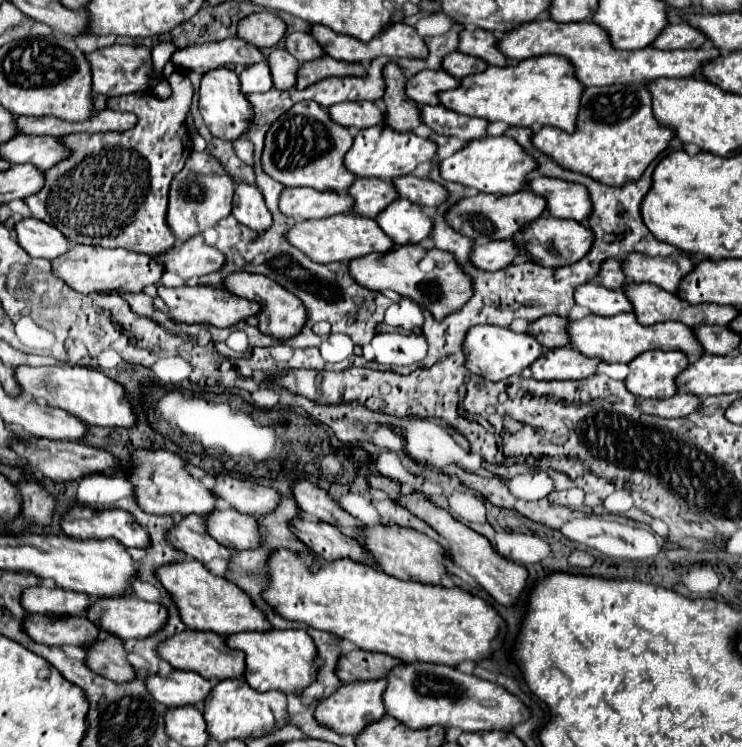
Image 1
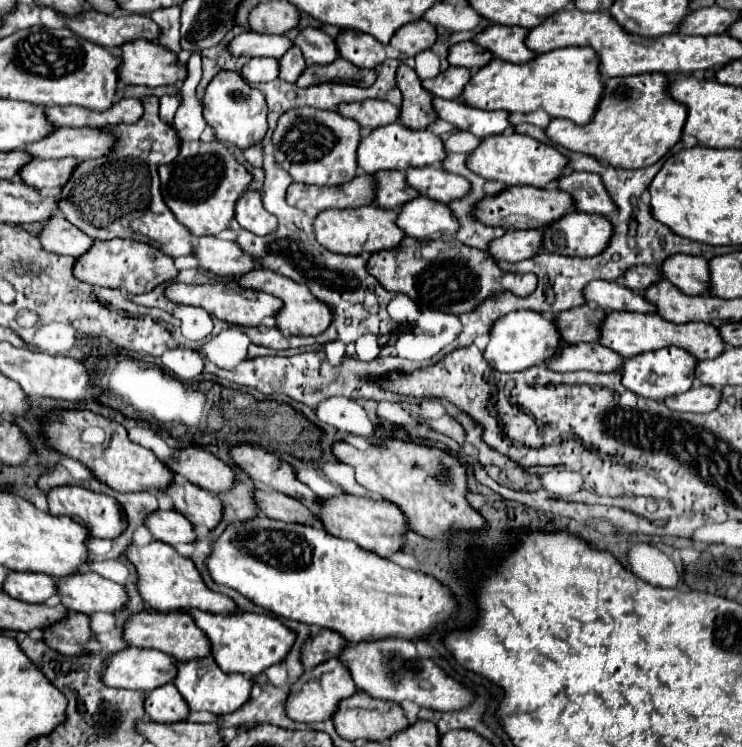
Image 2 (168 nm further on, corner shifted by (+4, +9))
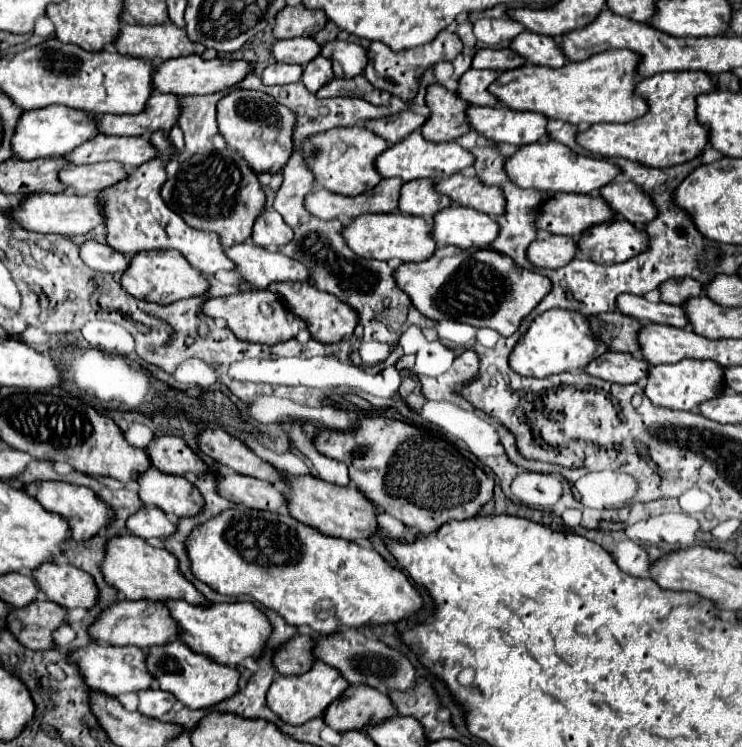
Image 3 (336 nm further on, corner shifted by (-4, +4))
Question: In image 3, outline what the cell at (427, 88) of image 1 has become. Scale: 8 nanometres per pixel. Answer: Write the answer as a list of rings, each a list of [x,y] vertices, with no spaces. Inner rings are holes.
[[[470,68],[460,80],[456,94],[474,106],[494,106],[498,100],[488,92],[488,86],[496,80],[496,72],[490,70],[474,70]]]

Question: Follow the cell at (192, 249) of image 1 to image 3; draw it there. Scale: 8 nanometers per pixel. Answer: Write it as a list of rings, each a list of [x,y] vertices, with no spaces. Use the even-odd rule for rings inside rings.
[[[236,244],[226,248],[224,254],[236,264],[236,272],[240,276],[264,290],[272,282],[286,282],[286,280],[308,280],[306,268],[284,254],[270,252],[256,244]]]

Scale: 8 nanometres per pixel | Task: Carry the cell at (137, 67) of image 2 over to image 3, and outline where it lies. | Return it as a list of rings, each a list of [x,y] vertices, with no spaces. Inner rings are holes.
[[[182,56],[174,60],[164,60],[156,66],[154,76],[152,76],[152,86],[154,90],[160,90],[164,94],[174,94],[174,96],[188,96],[188,94],[214,94],[226,88],[236,86],[246,74],[250,74],[250,64],[242,60],[202,60],[200,56]]]

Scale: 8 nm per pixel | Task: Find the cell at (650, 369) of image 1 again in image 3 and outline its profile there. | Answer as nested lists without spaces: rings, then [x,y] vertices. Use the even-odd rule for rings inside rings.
[[[682,360],[676,364],[658,364],[648,370],[648,384],[644,394],[654,406],[672,410],[694,410],[700,402],[712,400],[722,392],[722,368],[712,360]]]

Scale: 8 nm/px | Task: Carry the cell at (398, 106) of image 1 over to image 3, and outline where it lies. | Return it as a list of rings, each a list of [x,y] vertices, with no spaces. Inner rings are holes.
[[[432,84],[426,88],[426,104],[430,108],[430,116],[420,128],[420,134],[426,140],[446,142],[470,130],[466,120],[468,104],[454,92]]]

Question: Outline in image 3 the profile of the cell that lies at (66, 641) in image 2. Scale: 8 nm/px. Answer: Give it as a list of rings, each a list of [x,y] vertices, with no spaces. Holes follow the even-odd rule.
[[[38,598],[26,608],[14,608],[8,616],[8,630],[30,650],[50,650],[56,646],[52,632],[66,624],[66,610],[46,598]]]

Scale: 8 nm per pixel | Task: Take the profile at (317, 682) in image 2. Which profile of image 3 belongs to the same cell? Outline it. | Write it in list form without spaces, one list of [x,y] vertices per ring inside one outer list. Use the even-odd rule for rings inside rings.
[[[316,660],[316,664],[312,666],[310,672],[300,674],[300,676],[278,676],[266,696],[268,706],[288,724],[294,726],[302,726],[318,716],[322,716],[326,712],[326,708],[338,700],[338,696],[342,696],[342,692],[346,692],[346,688],[350,686],[350,682],[334,668],[324,664],[322,660]]]

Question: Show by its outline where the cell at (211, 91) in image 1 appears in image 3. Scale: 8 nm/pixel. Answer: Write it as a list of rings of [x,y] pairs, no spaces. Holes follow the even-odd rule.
[[[232,88],[230,94],[226,94],[218,102],[216,120],[226,144],[234,150],[240,150],[242,158],[250,164],[254,172],[276,172],[282,170],[282,166],[288,162],[288,156],[292,152],[290,136],[294,114],[286,106],[278,104],[270,94],[260,90]]]

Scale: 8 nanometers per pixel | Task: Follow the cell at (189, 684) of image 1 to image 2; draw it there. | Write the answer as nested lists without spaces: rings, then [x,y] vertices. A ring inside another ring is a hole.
[[[126,647],[106,659],[100,675],[108,687],[122,687],[134,691],[152,691],[176,677],[176,661],[160,651]]]

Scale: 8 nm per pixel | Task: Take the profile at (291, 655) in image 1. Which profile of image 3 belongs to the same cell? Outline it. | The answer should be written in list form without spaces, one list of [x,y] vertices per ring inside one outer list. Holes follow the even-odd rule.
[[[172,600],[166,602],[166,606],[180,626],[180,640],[186,642],[194,652],[204,654],[216,664],[224,666],[238,666],[246,658],[260,658],[266,652],[268,636],[274,632],[268,616],[252,602],[210,604],[208,608],[202,608],[182,600]]]

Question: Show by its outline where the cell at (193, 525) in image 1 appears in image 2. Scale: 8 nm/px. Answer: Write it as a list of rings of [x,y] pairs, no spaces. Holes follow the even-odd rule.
[[[152,511],[146,515],[146,527],[152,533],[156,541],[168,543],[172,547],[180,543],[192,543],[196,539],[196,533],[186,517],[182,517],[178,511]]]

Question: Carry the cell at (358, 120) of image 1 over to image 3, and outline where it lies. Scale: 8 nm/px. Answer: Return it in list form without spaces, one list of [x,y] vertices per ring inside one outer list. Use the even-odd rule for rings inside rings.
[[[410,110],[386,116],[386,118],[378,118],[378,120],[368,120],[366,128],[378,136],[382,136],[388,144],[396,144],[398,140],[402,140],[404,136],[408,136],[410,132],[418,130],[424,124],[424,116],[414,114]]]

